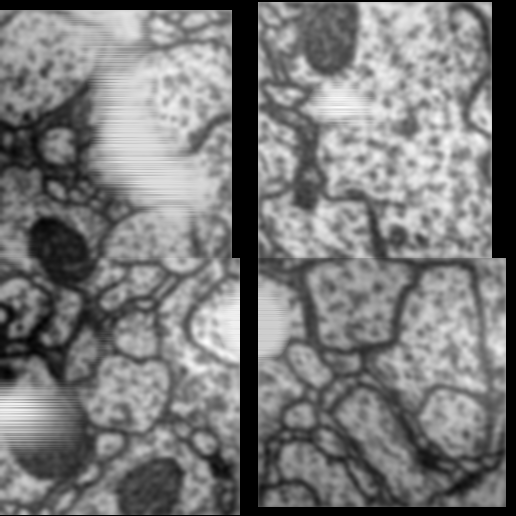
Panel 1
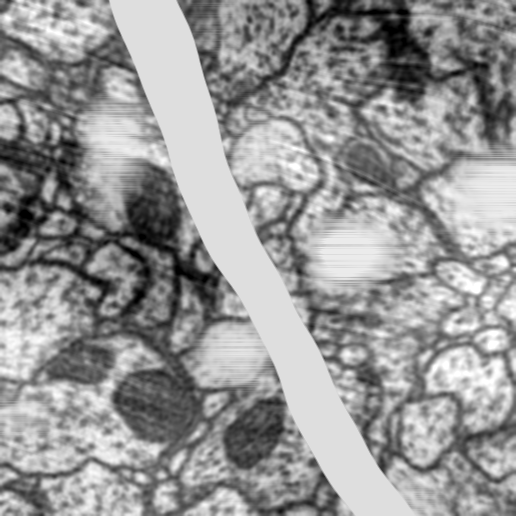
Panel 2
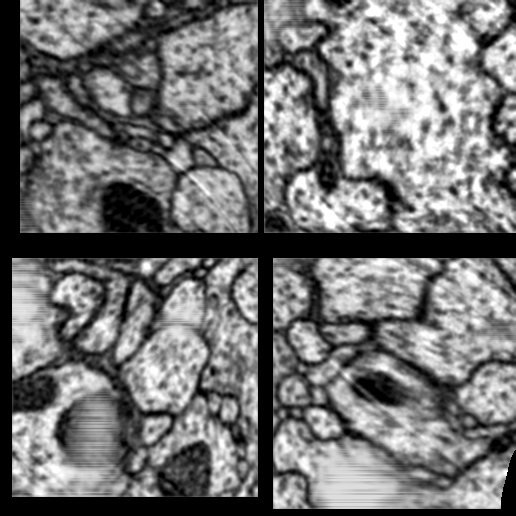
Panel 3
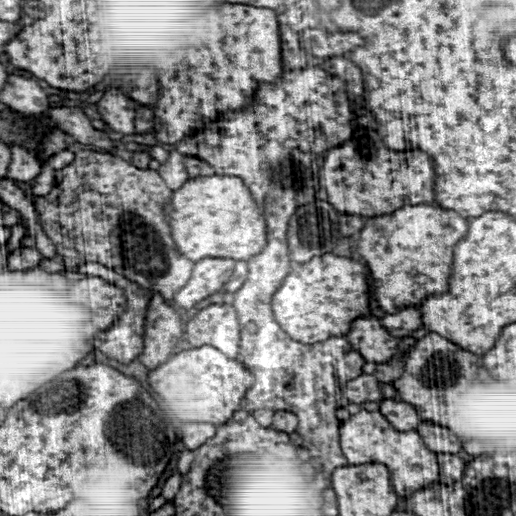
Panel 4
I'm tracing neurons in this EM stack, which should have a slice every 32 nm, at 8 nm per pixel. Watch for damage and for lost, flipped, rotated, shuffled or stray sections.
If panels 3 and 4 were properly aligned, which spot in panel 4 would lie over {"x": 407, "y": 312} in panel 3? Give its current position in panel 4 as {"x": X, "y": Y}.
{"x": 442, "y": 285}

